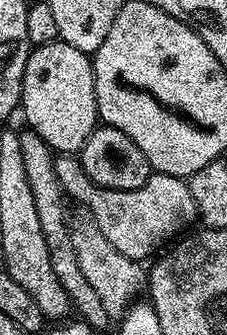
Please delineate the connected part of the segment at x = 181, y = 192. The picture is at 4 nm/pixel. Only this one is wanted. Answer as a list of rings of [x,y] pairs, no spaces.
[[[57,158],[56,172],[65,196],[71,202],[73,199],[74,202],[86,207],[87,218],[92,220],[102,236],[106,237],[118,253],[124,254],[130,260],[151,260],[161,248],[171,244],[185,229],[191,228],[192,222],[194,224],[197,222],[194,197],[187,182],[179,175],[153,173],[138,189],[106,189],[90,181],[79,158]]]

